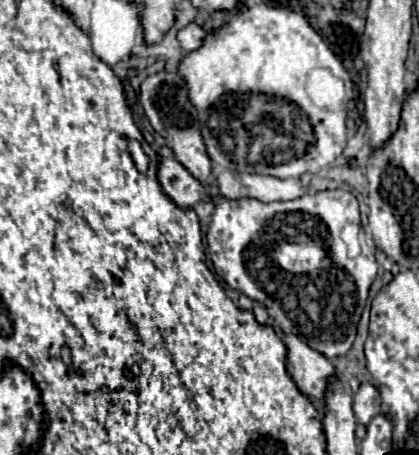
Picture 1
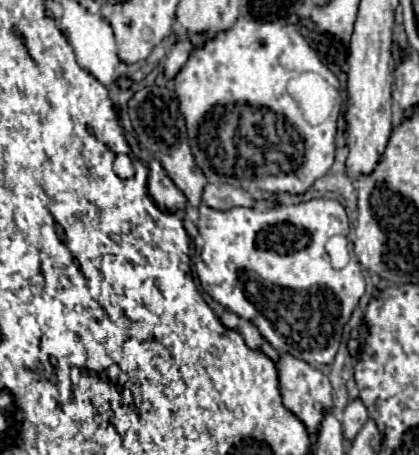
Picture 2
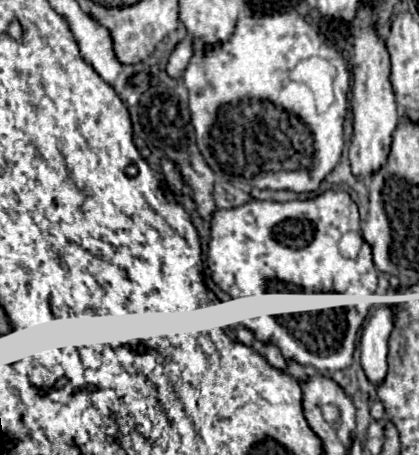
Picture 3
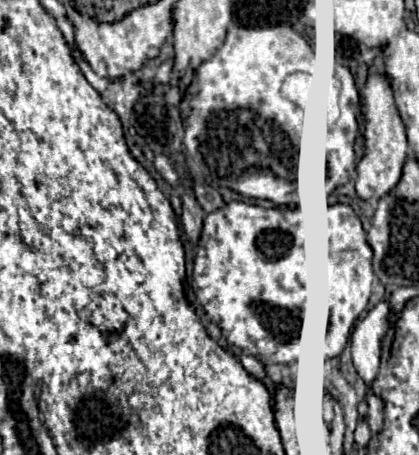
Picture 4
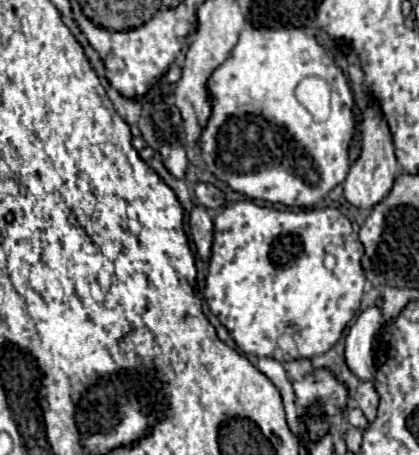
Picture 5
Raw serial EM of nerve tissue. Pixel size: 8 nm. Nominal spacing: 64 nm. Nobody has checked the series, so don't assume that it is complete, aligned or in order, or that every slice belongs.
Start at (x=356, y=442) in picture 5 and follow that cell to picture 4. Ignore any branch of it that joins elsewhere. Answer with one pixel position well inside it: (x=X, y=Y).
(x=362, y=434)

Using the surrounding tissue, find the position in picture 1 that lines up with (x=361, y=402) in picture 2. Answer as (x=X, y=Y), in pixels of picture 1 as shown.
(x=374, y=392)

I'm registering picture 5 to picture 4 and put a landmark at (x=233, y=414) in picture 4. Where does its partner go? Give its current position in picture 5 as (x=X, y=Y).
(x=248, y=414)

